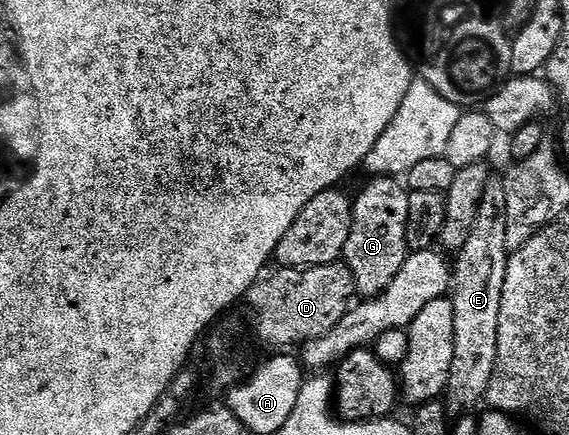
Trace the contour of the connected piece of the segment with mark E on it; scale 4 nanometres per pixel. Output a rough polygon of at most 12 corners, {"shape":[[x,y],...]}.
{"shape":[[488,177],[453,258],[448,415],[487,397],[509,249],[505,186]]}

